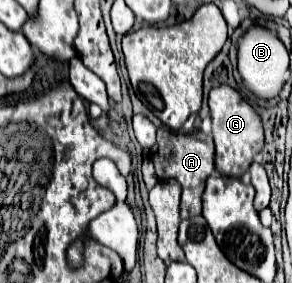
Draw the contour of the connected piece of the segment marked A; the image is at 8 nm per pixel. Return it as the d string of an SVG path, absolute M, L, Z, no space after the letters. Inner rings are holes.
M158 129L156 137L156 151L160 163L155 166L155 172L159 179L174 178L182 185L180 216L181 219L196 217L202 213L202 193L204 193L204 181L214 173L214 143L212 139L200 141L190 135L182 135L170 129Z

